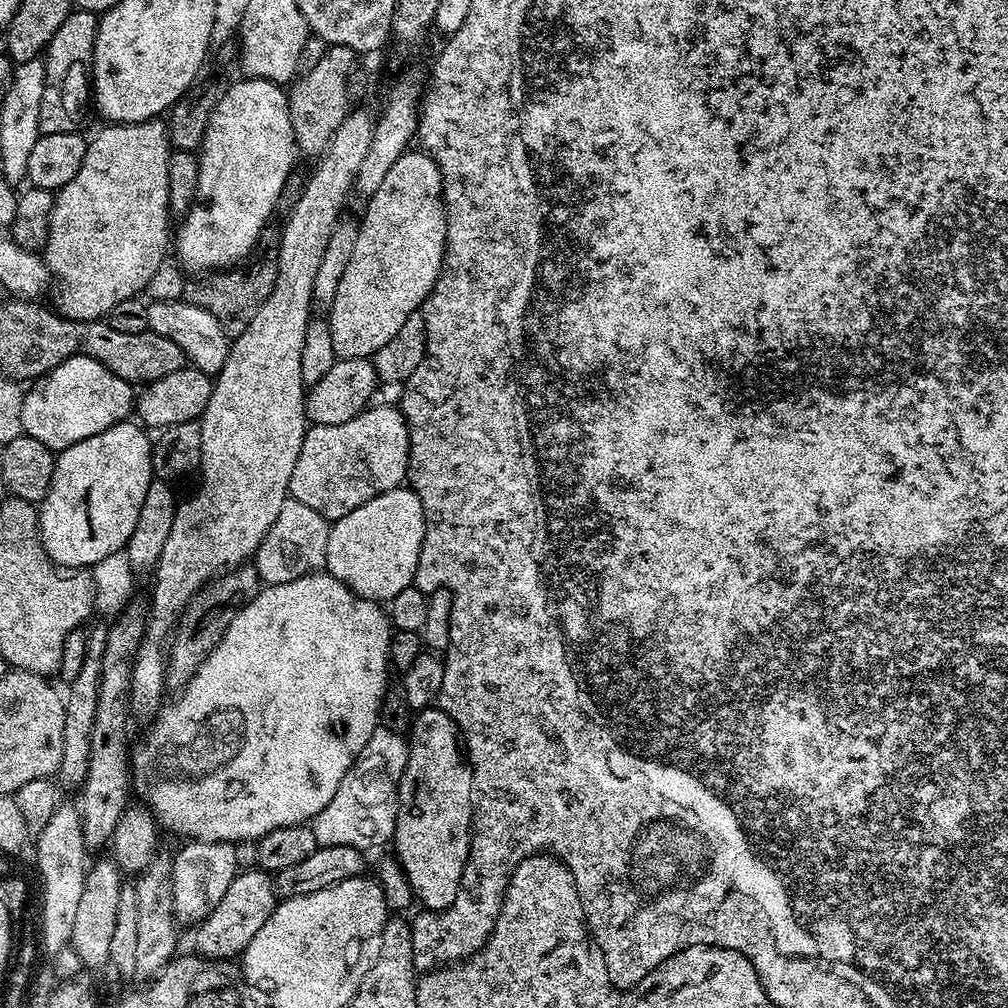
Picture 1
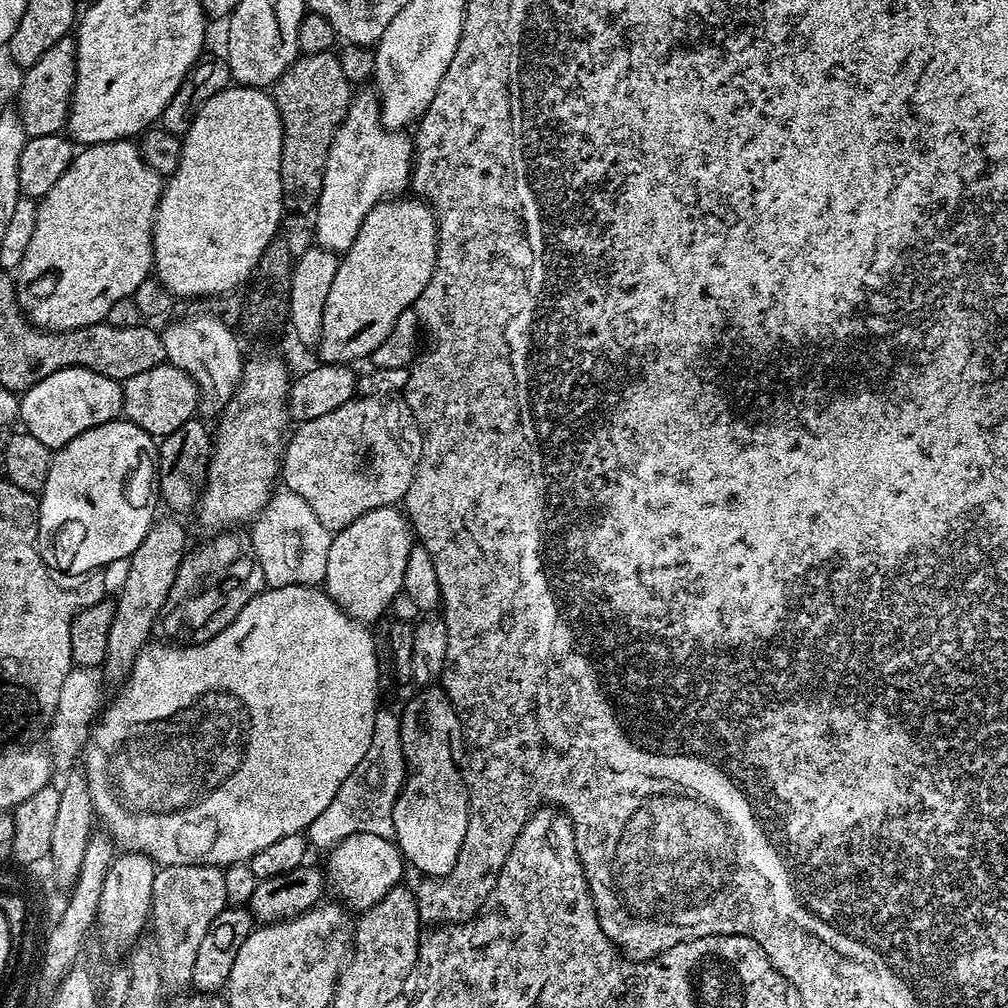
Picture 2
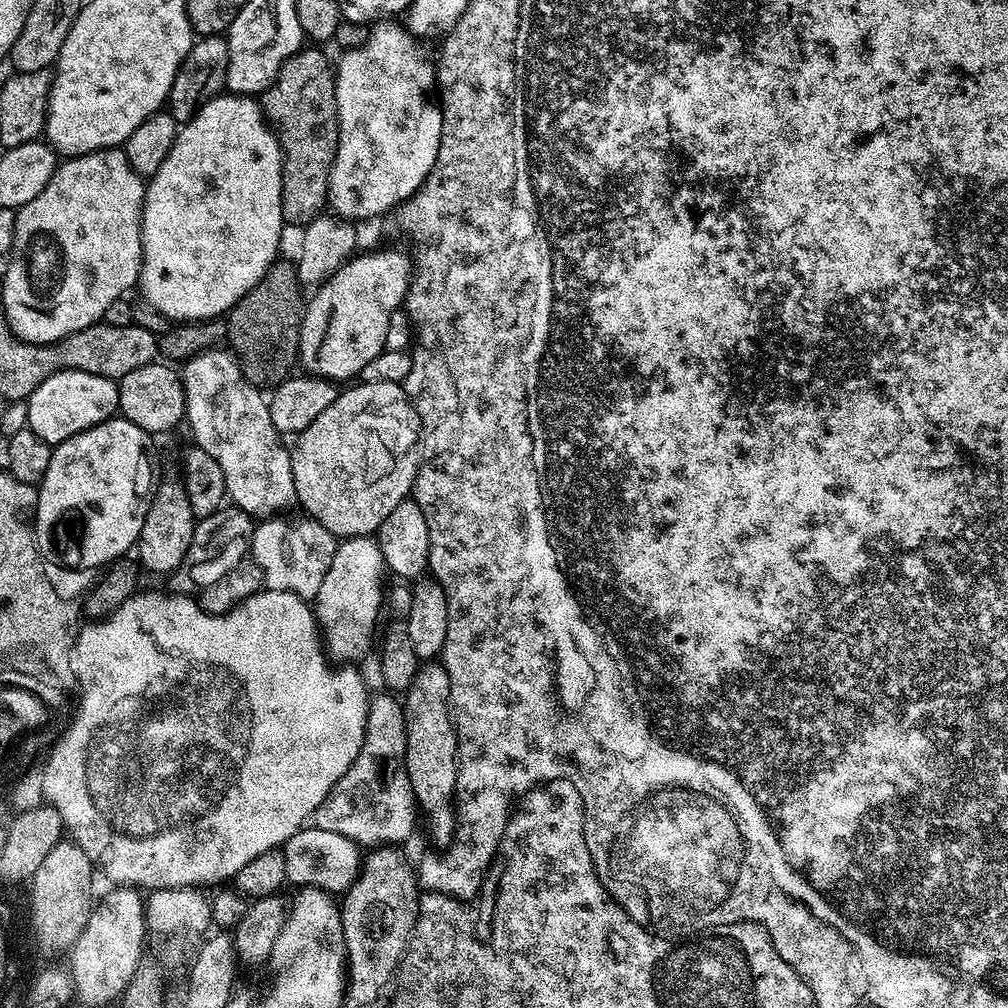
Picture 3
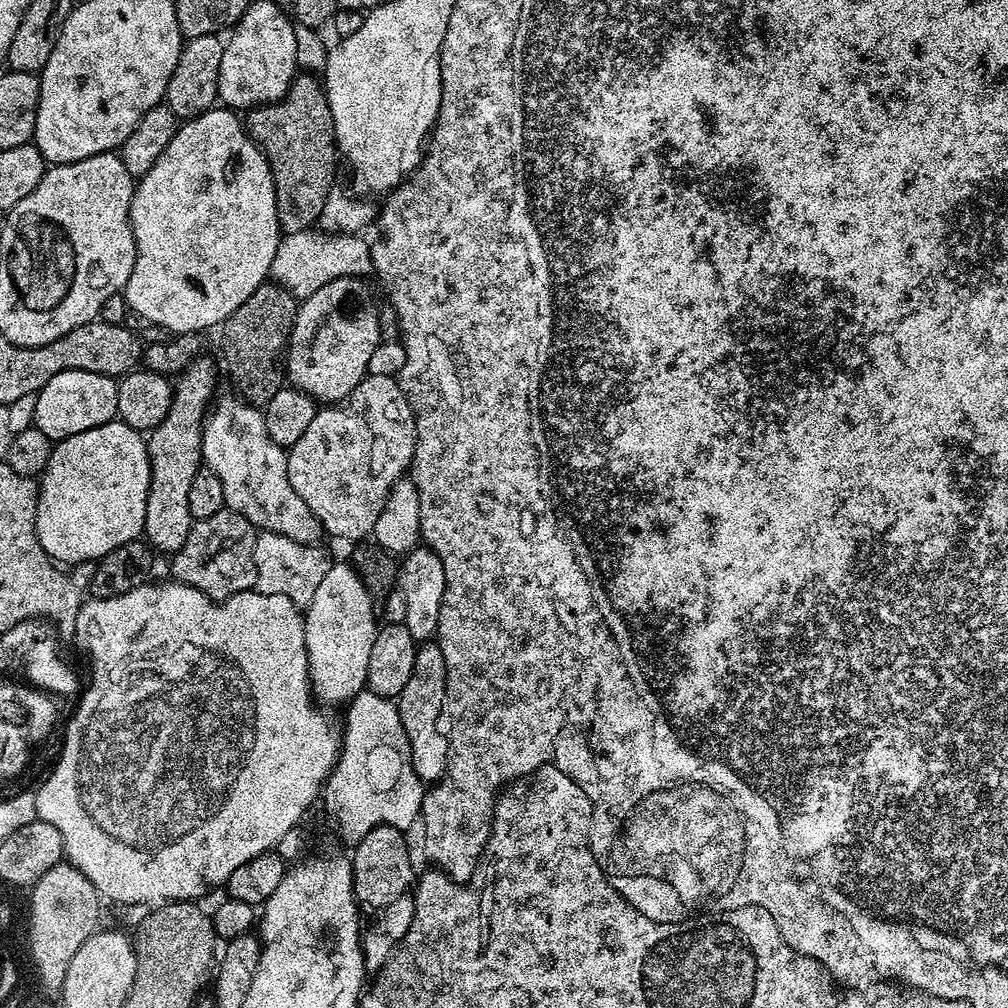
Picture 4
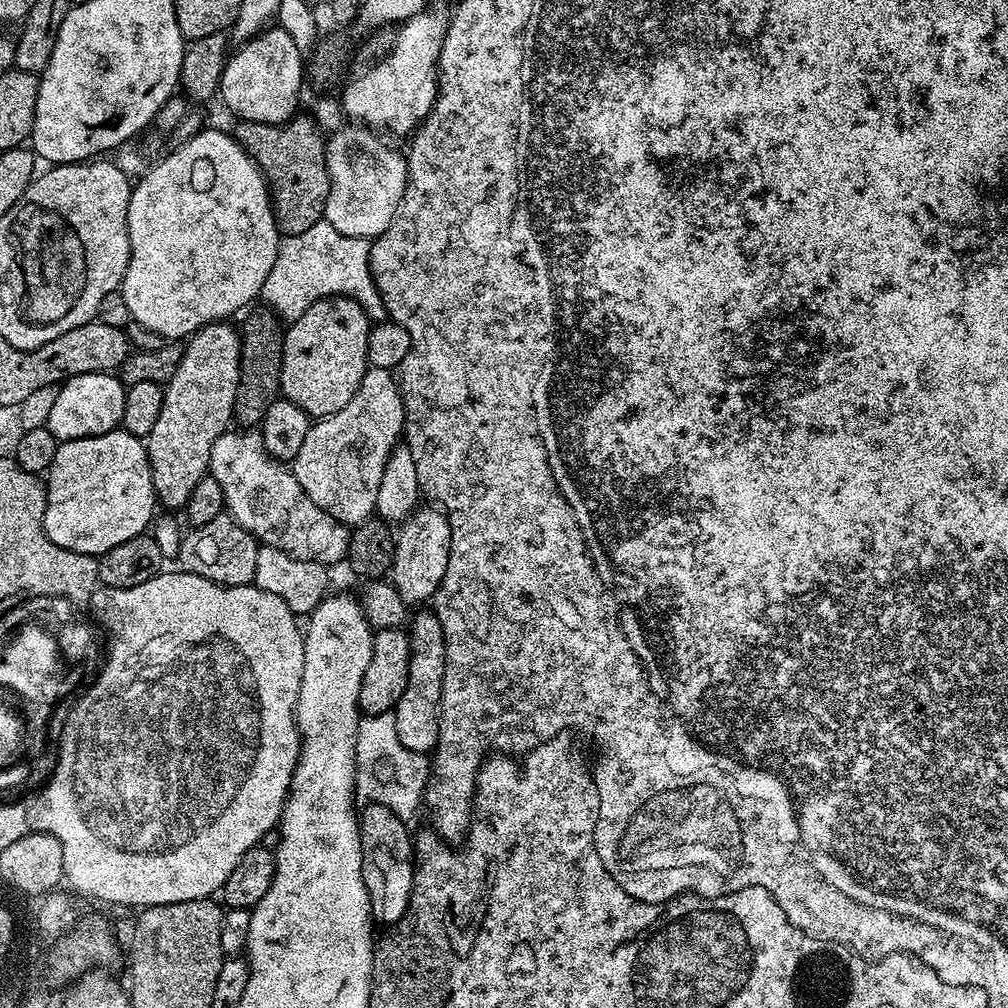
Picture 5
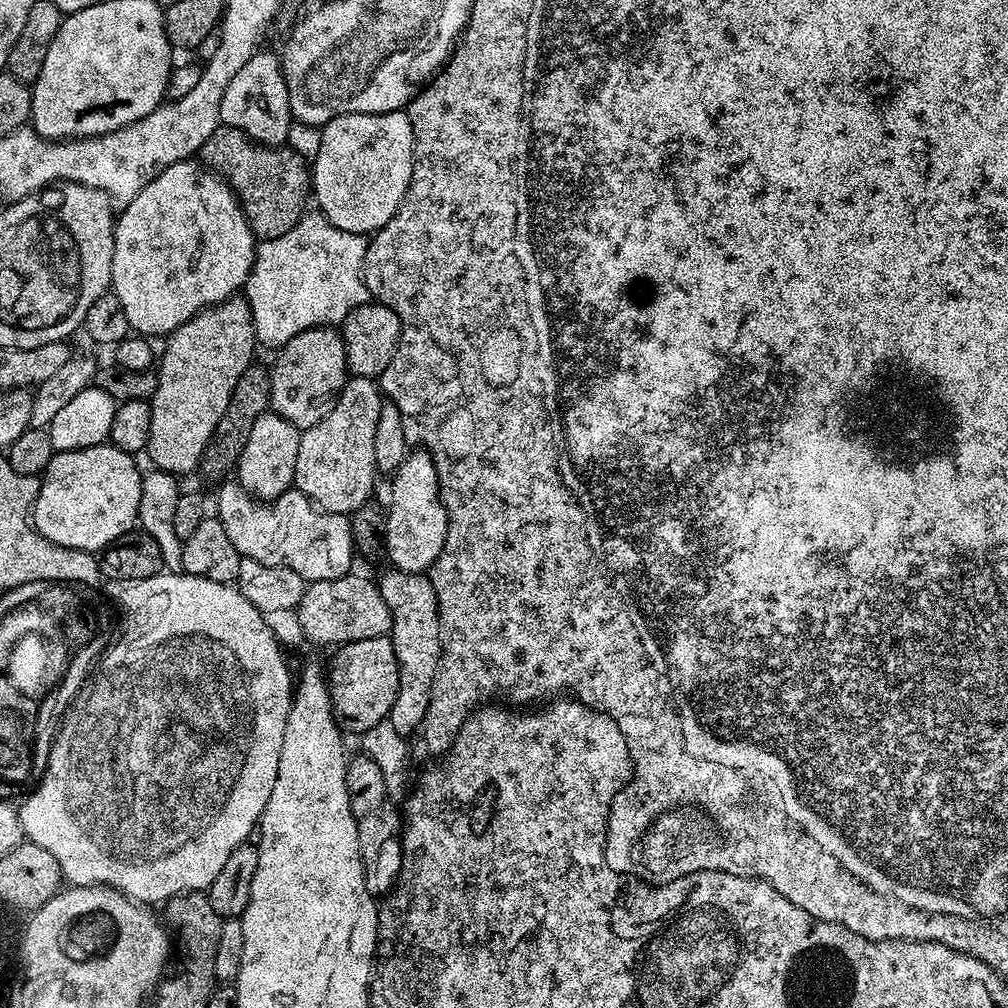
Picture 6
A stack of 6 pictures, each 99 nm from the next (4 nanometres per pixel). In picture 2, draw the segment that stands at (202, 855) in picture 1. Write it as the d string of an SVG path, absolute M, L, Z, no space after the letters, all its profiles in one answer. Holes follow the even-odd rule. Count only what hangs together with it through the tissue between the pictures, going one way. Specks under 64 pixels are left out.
M165 864L157 867L152 887L150 932L152 928L152 936L156 939L154 951L160 961L160 977L165 989L172 994L183 993L191 985L198 946L214 918L229 907L224 873L225 869L209 864Z

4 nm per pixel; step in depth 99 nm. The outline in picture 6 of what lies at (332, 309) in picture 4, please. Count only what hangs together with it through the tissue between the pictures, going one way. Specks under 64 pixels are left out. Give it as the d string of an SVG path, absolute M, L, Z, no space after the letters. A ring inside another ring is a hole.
M332 326L302 330L286 342L278 354L276 369L273 367L270 372L271 411L279 413L301 430L322 422L350 379L348 350L343 335Z

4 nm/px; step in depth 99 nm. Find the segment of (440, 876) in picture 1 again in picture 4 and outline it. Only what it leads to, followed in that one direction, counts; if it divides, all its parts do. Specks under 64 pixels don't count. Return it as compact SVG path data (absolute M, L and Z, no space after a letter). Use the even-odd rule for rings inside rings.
M421 643L416 650L414 670L406 681L406 690L398 698L402 730L406 730L406 738L412 755L412 765L418 778L425 782L435 782L448 771L448 736L440 733L440 716L445 715L444 695L448 685L446 674L446 658L442 658L439 643Z

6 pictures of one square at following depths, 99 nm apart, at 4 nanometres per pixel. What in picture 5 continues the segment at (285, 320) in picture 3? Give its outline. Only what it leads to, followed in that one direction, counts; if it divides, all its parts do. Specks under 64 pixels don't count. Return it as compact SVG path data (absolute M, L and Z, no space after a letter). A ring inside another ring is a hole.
M263 311L256 312L249 318L248 333L245 331L242 336L240 381L236 391L236 410L234 413L234 420L237 425L259 425L263 421L266 410L270 410L272 403L281 399L282 396L280 363L284 349L284 332L281 321L271 311Z

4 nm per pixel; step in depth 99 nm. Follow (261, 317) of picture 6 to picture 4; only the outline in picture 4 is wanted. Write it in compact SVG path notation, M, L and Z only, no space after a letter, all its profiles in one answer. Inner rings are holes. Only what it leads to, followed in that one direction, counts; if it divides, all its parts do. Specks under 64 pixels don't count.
M316 228L287 233L281 237L271 277L298 300L314 294L326 282L338 277L367 277L372 272L372 250L369 241L364 238L358 234L325 232Z

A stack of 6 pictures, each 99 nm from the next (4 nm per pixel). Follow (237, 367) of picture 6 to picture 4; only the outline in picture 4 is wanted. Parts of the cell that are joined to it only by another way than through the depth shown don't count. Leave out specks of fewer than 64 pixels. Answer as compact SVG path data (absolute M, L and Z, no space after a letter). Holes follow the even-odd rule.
M201 354L179 373L172 389L170 410L147 437L152 481L143 535L157 553L174 554L182 542L186 542L186 534L190 534L192 529L194 521L190 514L190 486L194 486L194 478L202 471L204 426L210 416L208 403L212 395L214 400L217 395L215 392L216 364L208 354Z

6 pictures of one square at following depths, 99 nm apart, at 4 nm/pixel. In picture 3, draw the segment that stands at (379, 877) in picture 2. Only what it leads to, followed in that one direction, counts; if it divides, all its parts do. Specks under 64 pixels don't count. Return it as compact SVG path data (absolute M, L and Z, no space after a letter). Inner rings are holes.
M305 826L296 831L281 847L286 861L288 883L295 887L322 889L329 894L347 892L360 875L363 864L362 850L352 839L345 835L331 833L330 830L318 830L314 826Z

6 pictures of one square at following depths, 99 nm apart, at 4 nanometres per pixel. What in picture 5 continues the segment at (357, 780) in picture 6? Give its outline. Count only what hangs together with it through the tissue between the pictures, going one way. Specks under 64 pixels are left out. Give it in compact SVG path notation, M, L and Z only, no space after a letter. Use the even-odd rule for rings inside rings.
M365 803L358 819L362 842L362 882L366 882L373 921L377 925L395 926L408 912L408 903L412 897L413 833L408 833L409 825L406 821L381 804Z

